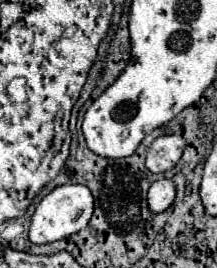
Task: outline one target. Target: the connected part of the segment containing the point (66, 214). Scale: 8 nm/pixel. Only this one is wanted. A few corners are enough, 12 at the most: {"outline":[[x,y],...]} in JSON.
{"outline":[[83,184],[51,190],[29,224],[33,244],[85,228],[93,214]]}

